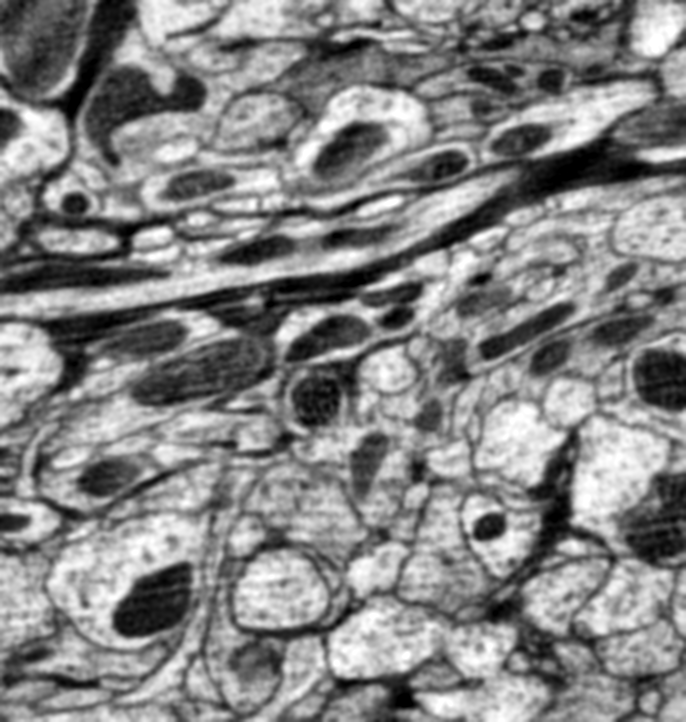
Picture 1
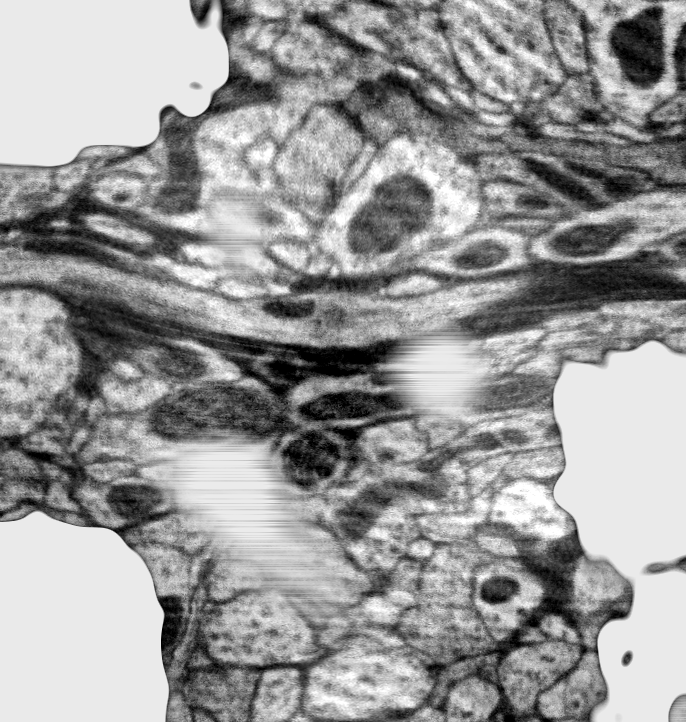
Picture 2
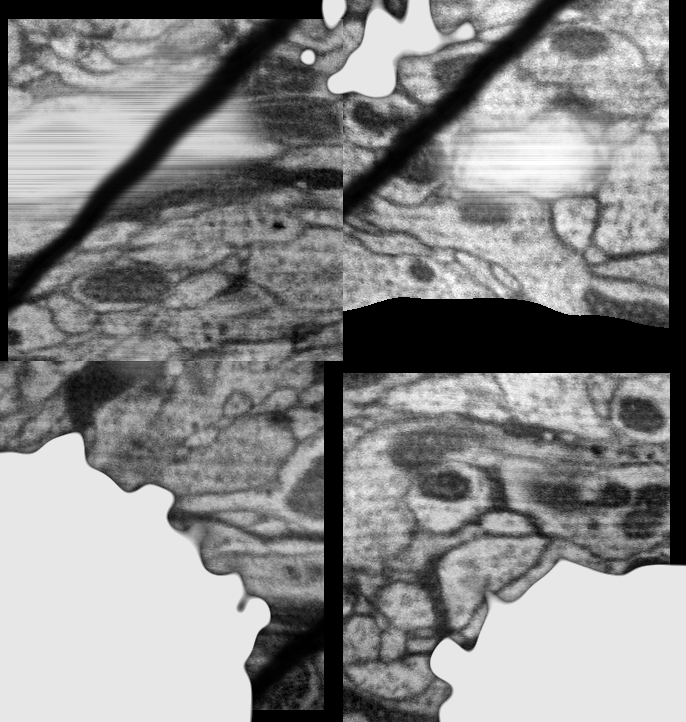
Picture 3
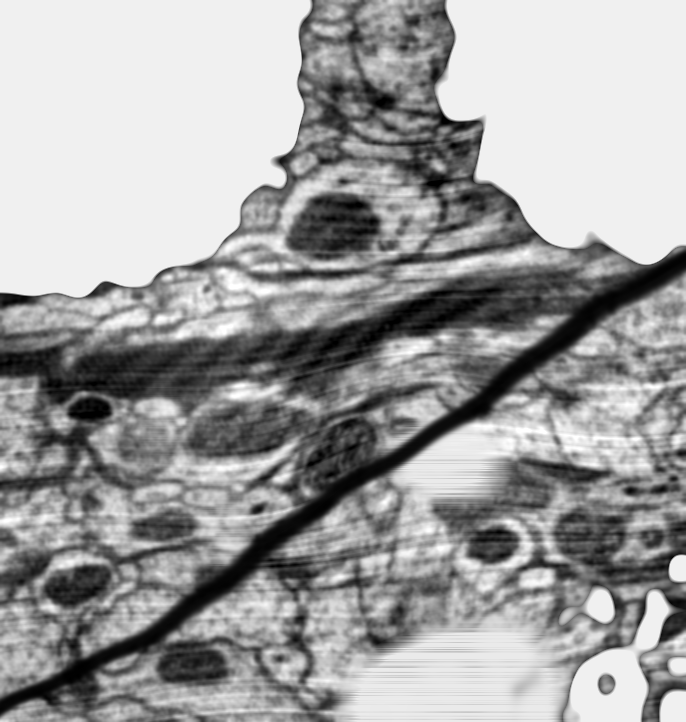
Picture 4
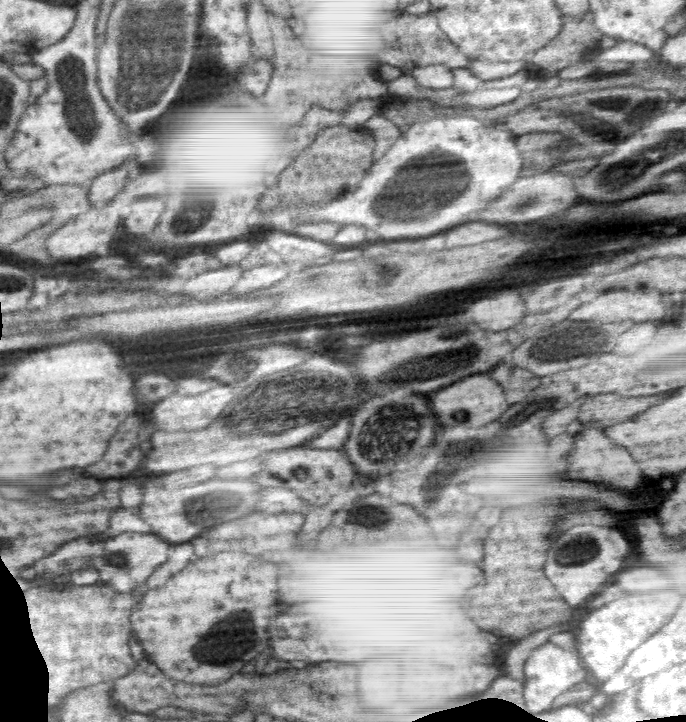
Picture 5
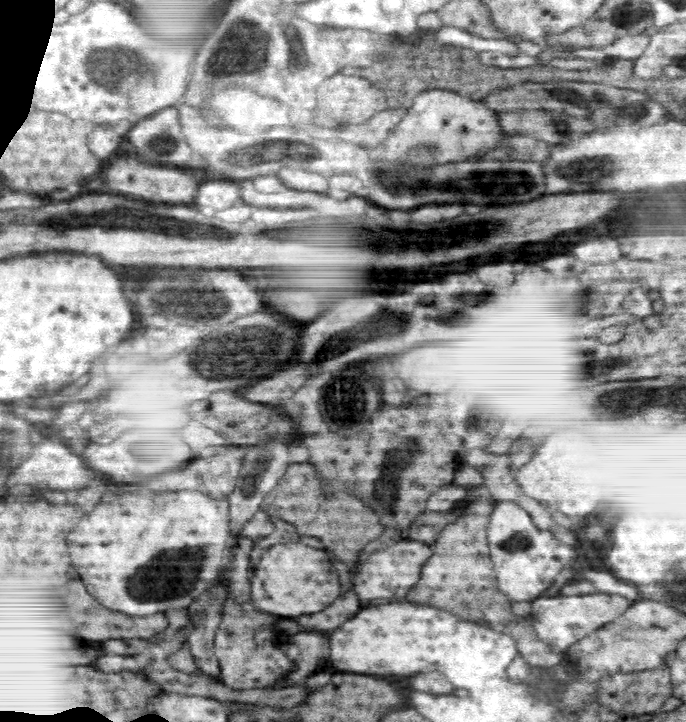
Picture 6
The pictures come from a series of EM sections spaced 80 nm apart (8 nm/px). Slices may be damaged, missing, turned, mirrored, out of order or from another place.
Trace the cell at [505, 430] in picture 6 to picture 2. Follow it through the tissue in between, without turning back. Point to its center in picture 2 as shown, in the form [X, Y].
[479, 477]

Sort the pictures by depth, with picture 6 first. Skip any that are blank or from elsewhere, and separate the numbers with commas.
6, 1, 2, 5, 3, 4

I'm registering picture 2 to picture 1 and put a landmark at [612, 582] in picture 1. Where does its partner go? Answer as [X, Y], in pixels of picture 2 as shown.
[577, 674]

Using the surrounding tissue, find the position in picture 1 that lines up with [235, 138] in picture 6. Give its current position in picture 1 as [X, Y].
[147, 181]

